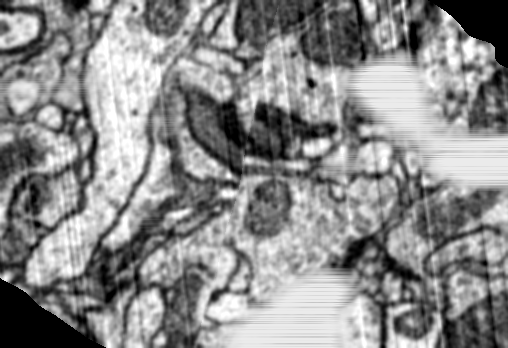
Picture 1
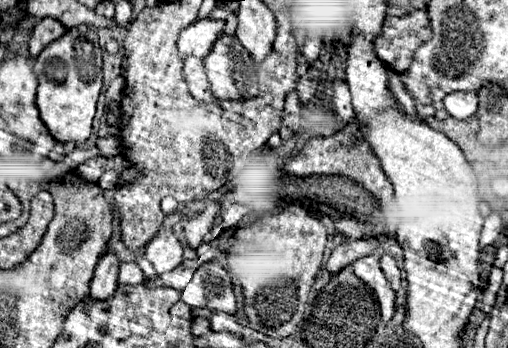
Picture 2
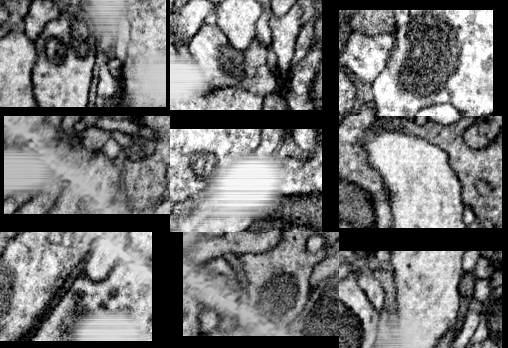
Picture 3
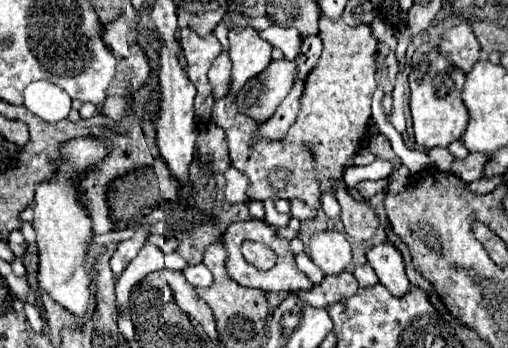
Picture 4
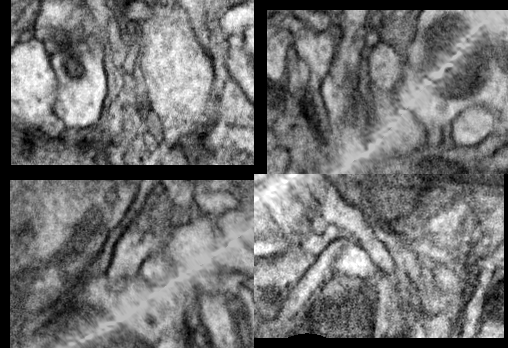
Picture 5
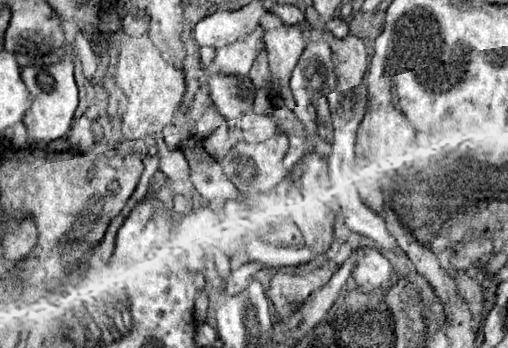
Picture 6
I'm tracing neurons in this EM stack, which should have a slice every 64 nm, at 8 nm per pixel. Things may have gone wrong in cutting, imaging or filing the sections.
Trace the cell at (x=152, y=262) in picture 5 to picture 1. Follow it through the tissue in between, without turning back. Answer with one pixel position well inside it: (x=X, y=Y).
(x=412, y=161)

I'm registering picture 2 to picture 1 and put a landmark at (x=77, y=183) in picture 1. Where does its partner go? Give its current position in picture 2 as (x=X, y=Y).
(x=399, y=65)

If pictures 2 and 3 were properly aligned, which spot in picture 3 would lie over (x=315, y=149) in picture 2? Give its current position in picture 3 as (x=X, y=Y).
(x=288, y=167)

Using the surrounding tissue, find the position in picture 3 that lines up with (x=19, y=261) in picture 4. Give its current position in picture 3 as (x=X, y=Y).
(x=474, y=292)

